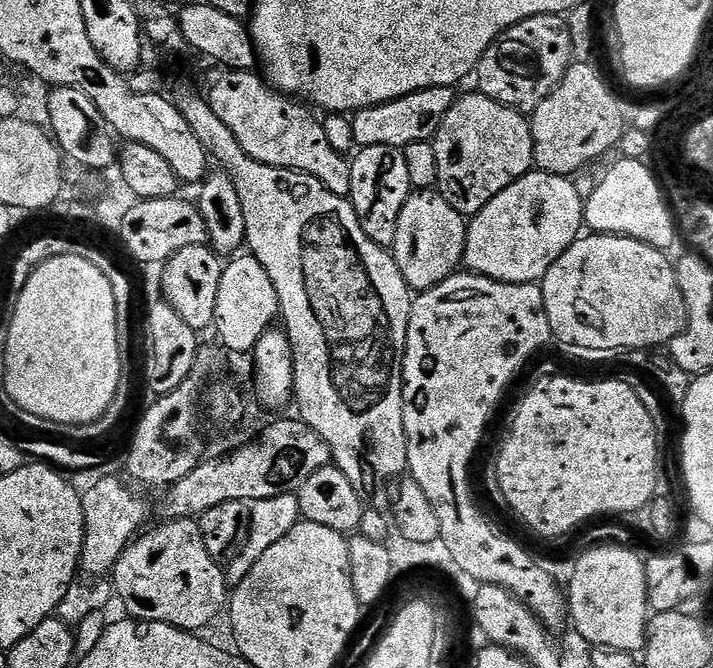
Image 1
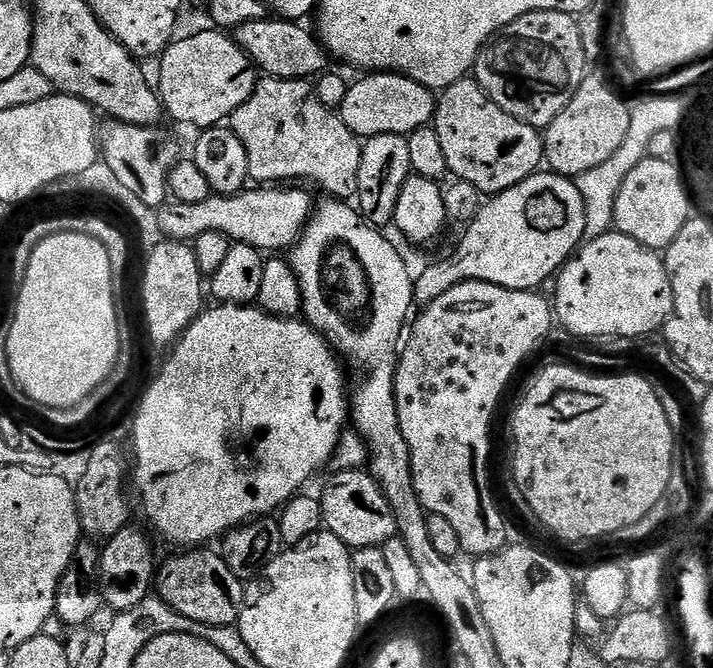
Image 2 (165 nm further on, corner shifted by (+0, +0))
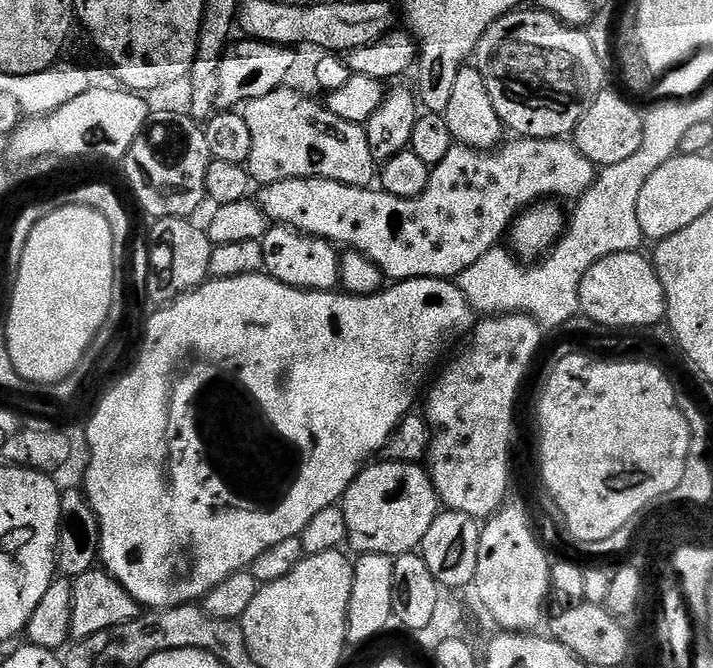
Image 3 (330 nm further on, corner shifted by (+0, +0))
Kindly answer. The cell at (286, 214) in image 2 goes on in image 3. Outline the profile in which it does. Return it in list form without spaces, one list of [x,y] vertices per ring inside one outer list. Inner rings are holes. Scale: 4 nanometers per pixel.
[[[520,138],[515,142],[517,144],[505,143],[495,150],[468,148],[464,144],[453,143],[450,154],[446,154],[446,158],[442,158],[442,162],[432,168],[426,190],[422,190],[422,194],[412,200],[398,198],[372,186],[355,188],[333,180],[283,180],[263,185],[259,189],[258,203],[272,224],[297,228],[308,236],[331,240],[337,246],[345,244],[345,249],[361,252],[367,260],[374,262],[389,281],[414,278],[452,280],[460,276],[462,270],[474,266],[482,254],[497,247],[503,241],[500,239],[509,235],[516,217],[527,208],[553,198],[560,202],[575,201],[586,190],[590,190],[597,178],[597,165],[590,163],[576,149],[575,143],[567,139]]]

